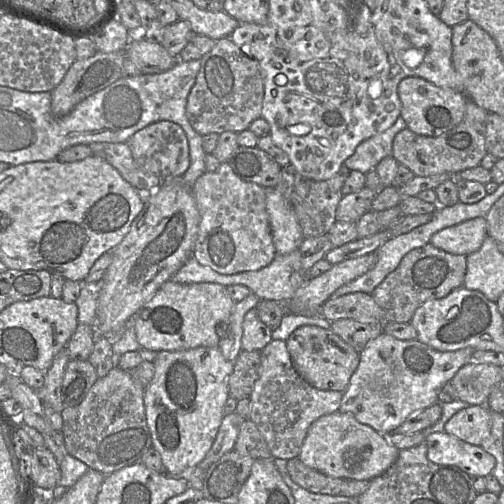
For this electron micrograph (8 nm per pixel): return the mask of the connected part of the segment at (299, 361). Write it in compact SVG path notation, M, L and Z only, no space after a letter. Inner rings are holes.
M313 325L301 326L292 332L286 345L298 374L320 390L344 392L359 365L359 352L330 329Z

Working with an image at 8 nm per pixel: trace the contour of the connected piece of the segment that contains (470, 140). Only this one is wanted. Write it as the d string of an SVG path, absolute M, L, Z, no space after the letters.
M467 99L465 115L453 129L439 136L424 136L408 128L399 131L392 142L392 156L399 164L409 168L414 175L428 177L451 174L455 179L465 169L479 166L487 154L485 128L489 112Z

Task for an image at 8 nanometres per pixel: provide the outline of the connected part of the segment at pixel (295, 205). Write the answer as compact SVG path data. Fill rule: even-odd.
M292 164L282 167L279 182L274 187L287 200L294 210L304 238L327 234L336 222L336 210L343 197L342 187L350 169L344 164L328 180L315 181L301 175Z

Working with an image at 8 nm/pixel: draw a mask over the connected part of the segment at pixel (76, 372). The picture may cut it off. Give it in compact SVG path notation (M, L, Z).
M70 360L66 365L61 389L64 408L78 406L98 378L89 360Z

